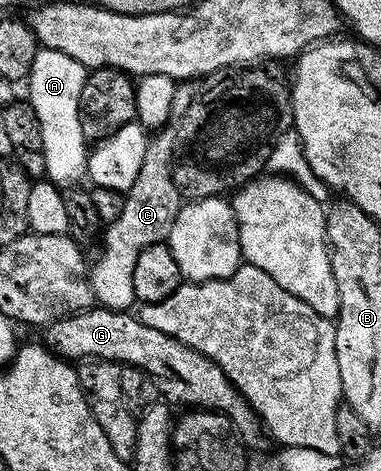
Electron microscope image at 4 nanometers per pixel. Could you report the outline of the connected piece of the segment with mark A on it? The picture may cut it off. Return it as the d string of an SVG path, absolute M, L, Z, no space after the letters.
M44 47L38 49L32 62L27 100L39 118L46 177L58 186L76 185L88 173L89 142L83 138L79 123L79 95L88 73L88 69L71 56Z

